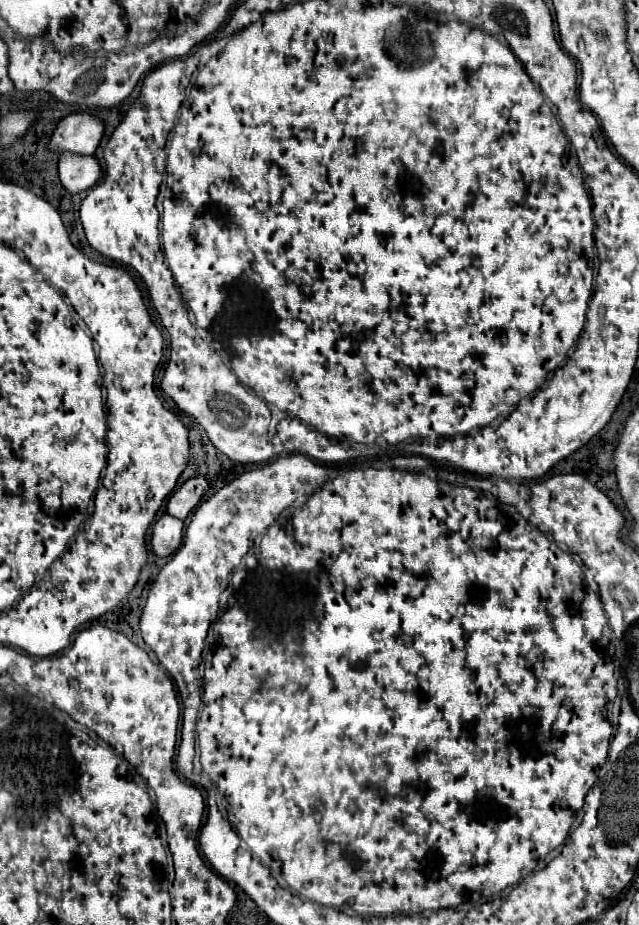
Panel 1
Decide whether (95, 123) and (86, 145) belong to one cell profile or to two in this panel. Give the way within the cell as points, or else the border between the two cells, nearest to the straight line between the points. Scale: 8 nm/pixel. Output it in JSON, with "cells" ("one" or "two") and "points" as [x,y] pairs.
{"cells":"one","points":[[85,133]]}

